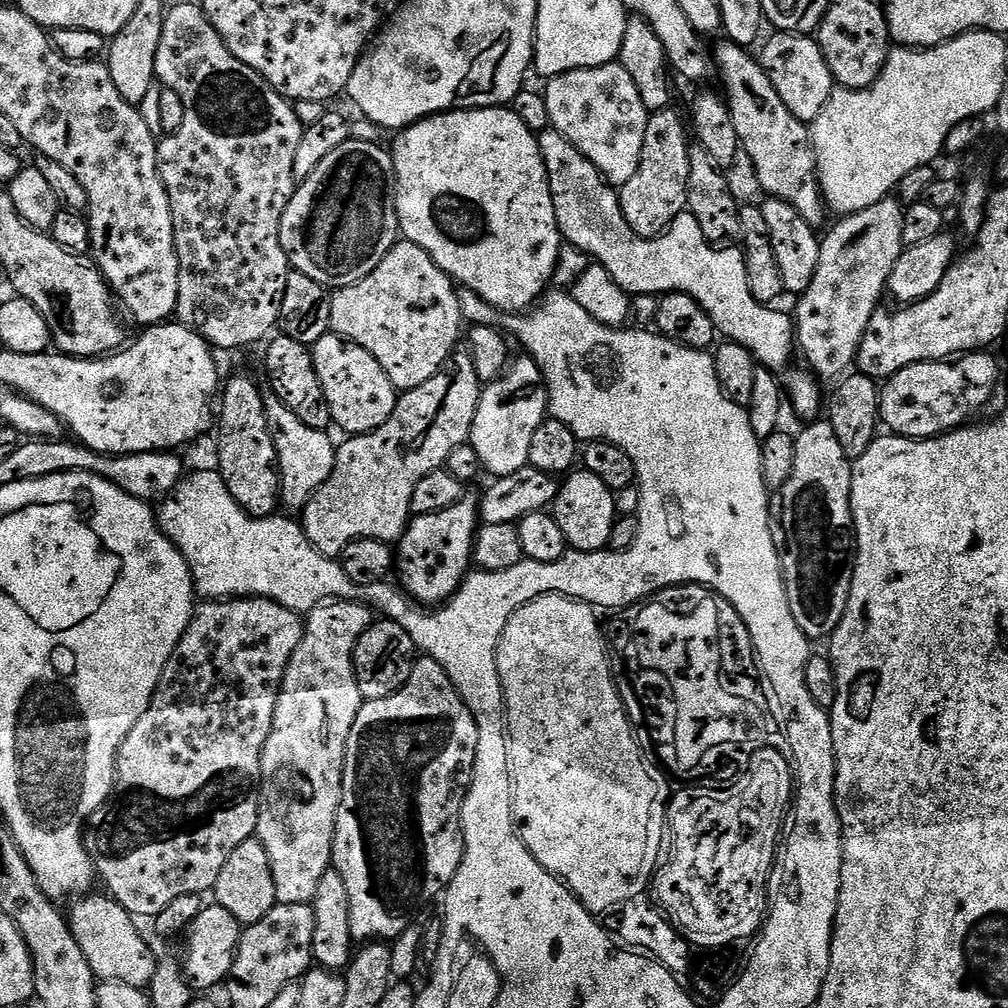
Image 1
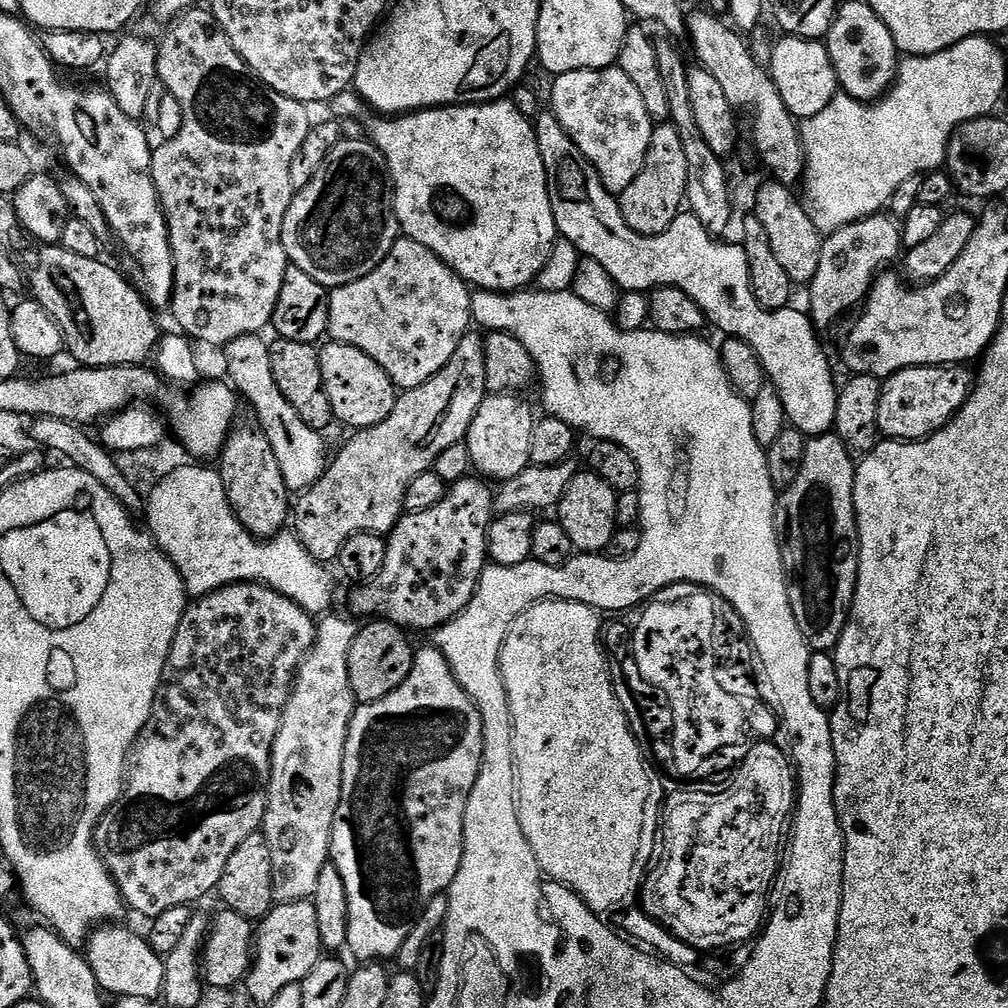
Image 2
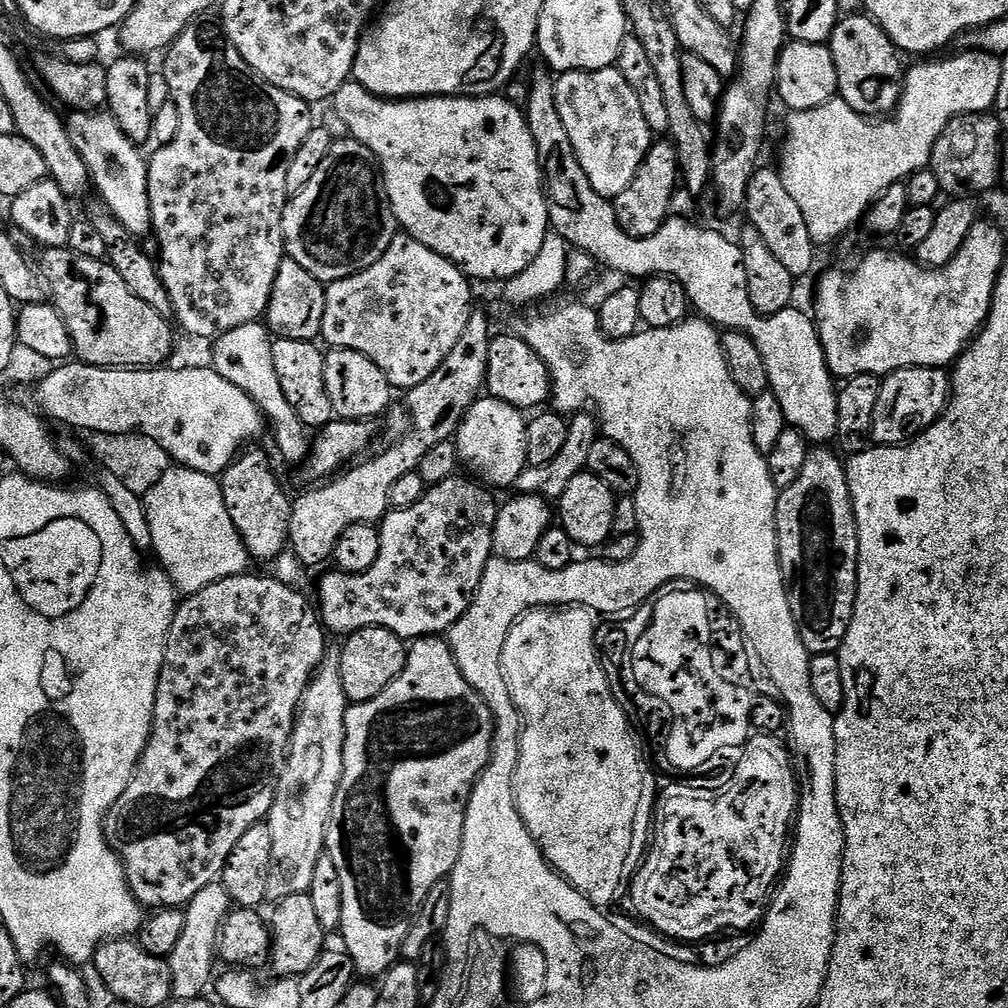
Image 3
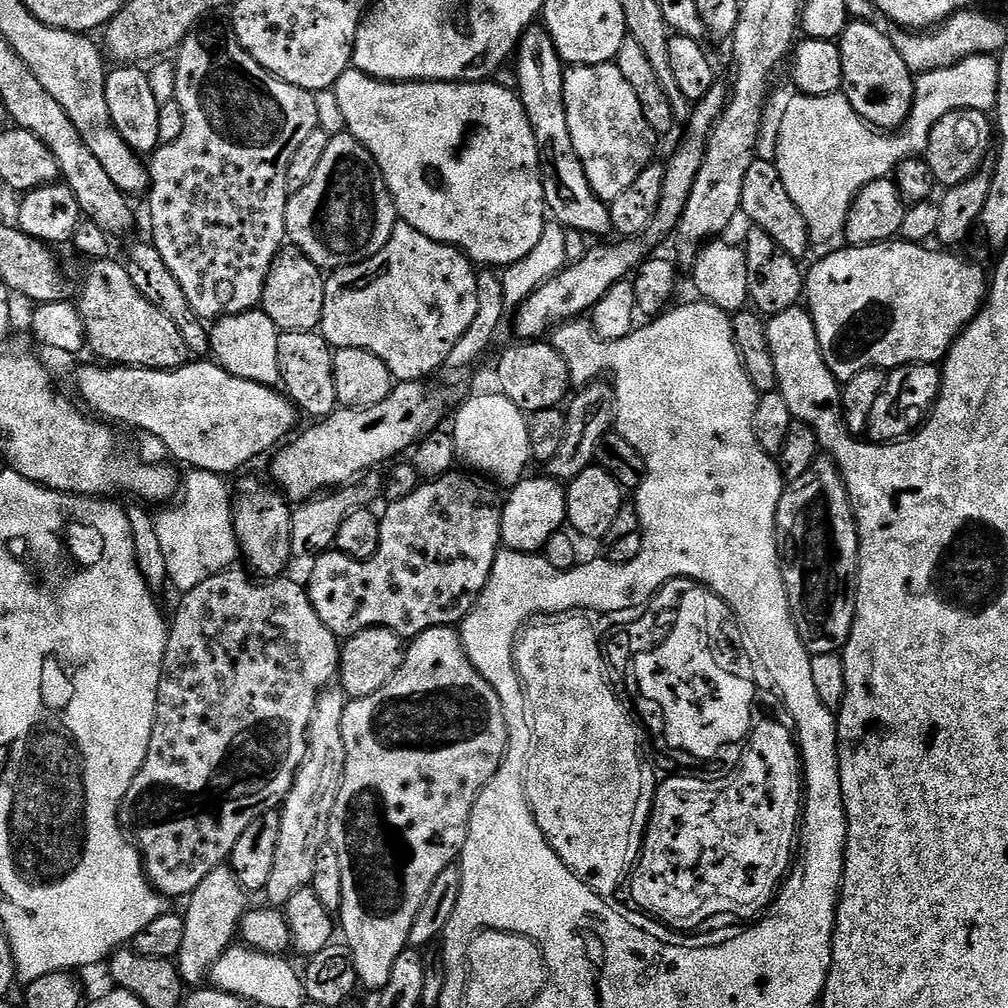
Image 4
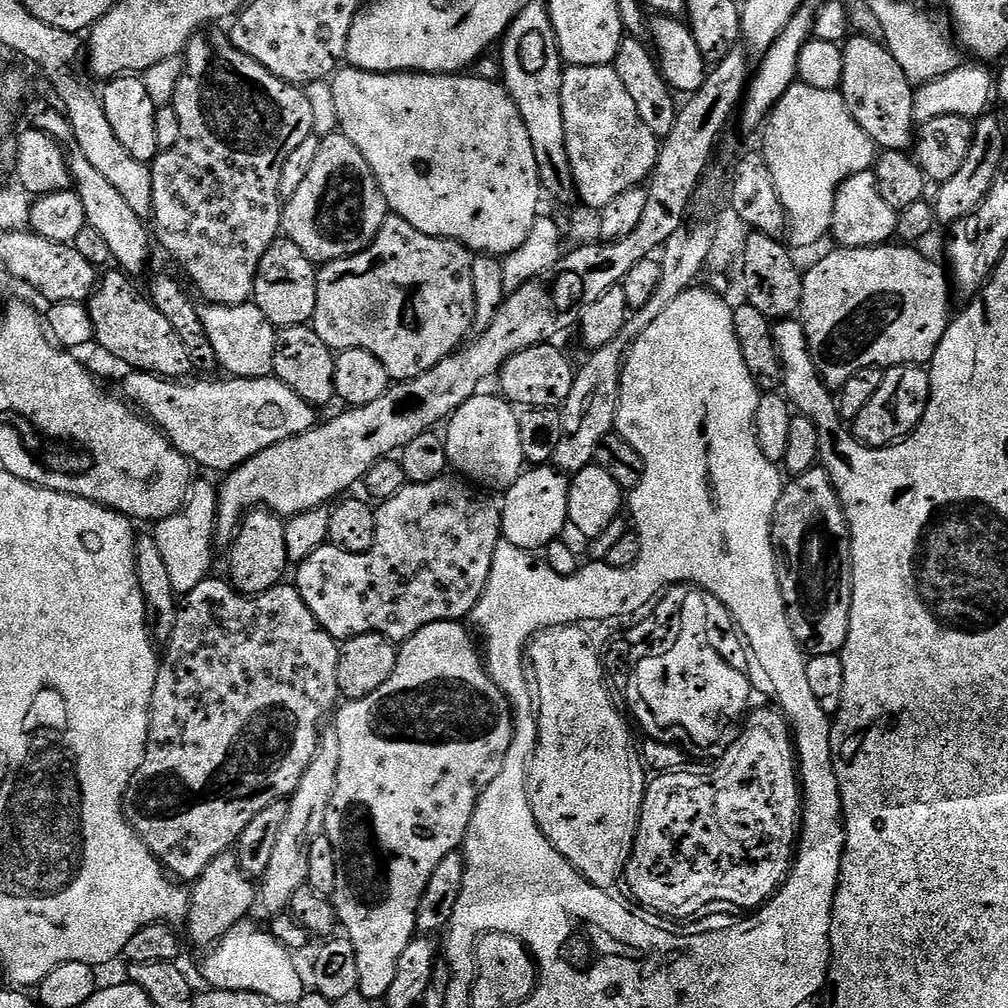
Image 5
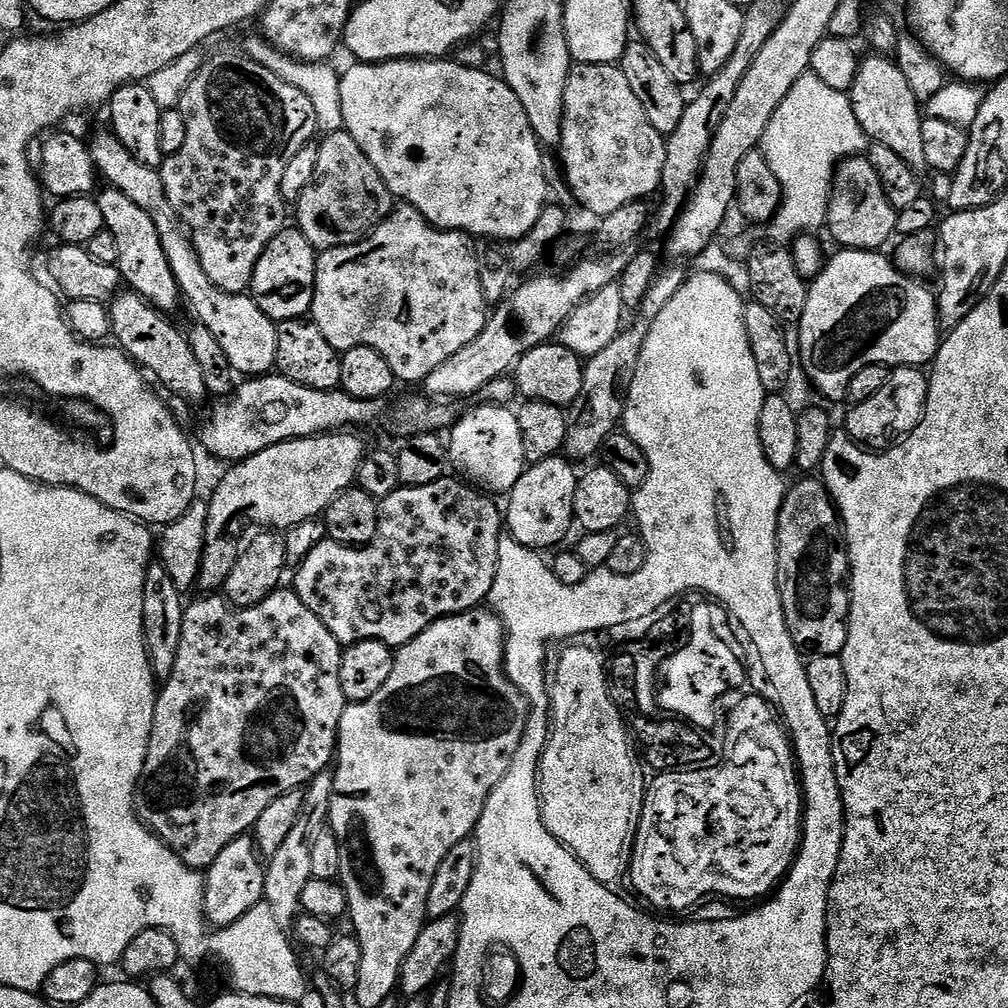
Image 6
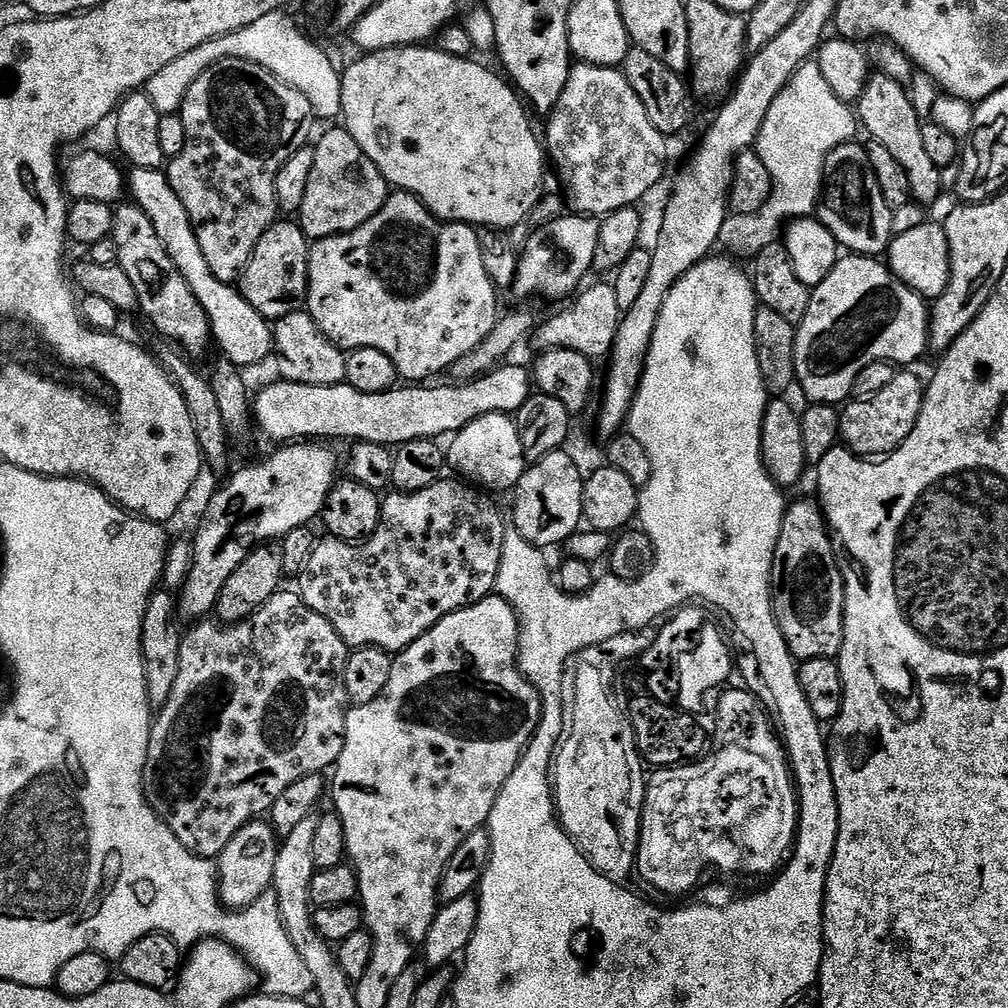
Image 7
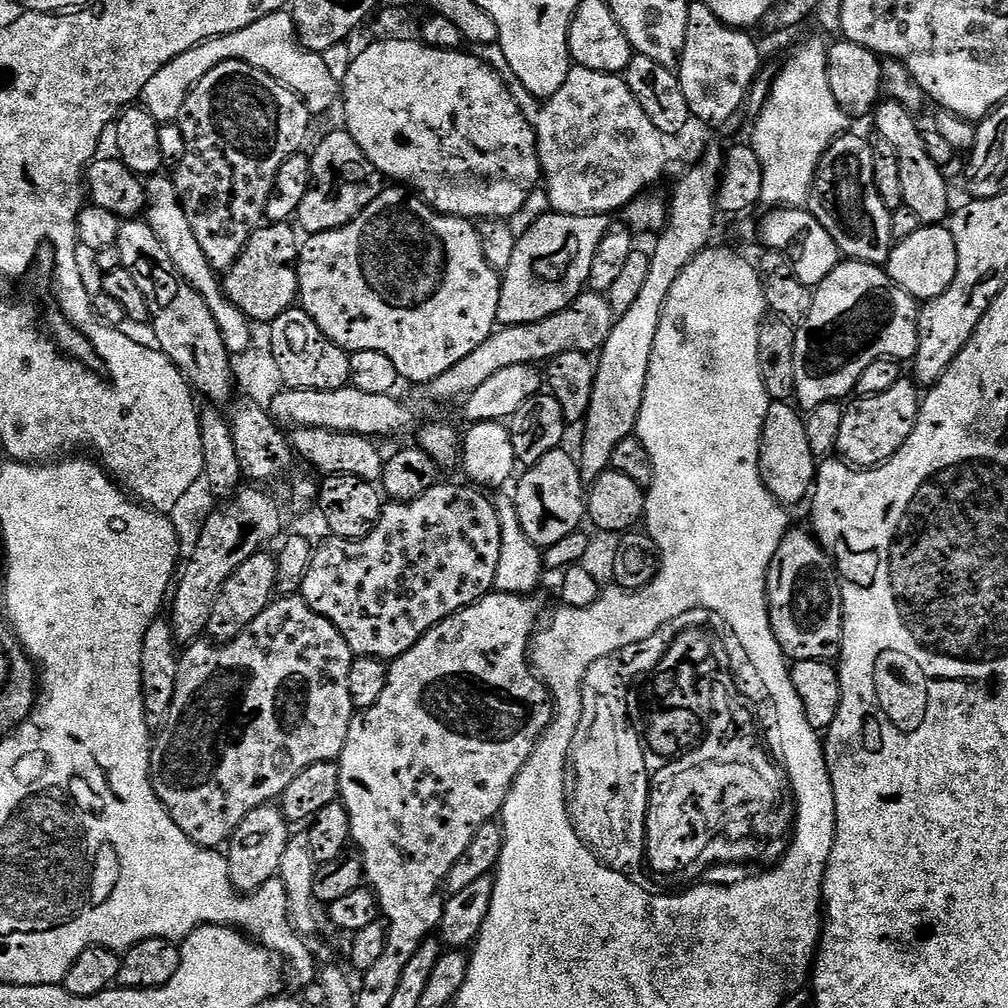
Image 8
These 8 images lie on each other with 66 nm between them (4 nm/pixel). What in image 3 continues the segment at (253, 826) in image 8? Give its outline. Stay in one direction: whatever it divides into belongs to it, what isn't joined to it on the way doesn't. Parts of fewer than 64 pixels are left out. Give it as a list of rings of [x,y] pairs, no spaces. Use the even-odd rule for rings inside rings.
[[[220,882],[202,886],[202,890],[198,890],[198,894],[190,898],[190,902],[184,908],[186,927],[182,929],[182,939],[166,958],[172,975],[172,994],[175,999],[199,1000],[207,993],[204,992],[207,988],[209,991],[213,987],[212,971],[215,970],[216,964],[218,965],[220,931],[233,907],[230,894]]]

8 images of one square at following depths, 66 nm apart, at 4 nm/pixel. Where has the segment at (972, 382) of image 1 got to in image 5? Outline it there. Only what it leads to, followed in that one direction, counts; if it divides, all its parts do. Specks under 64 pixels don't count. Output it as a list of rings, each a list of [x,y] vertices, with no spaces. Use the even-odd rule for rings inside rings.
[[[898,364],[889,367],[882,378],[882,386],[874,393],[874,398],[866,402],[862,414],[854,422],[854,435],[867,448],[886,448],[897,443],[912,432],[922,422],[930,398],[930,378],[928,368],[919,364]]]

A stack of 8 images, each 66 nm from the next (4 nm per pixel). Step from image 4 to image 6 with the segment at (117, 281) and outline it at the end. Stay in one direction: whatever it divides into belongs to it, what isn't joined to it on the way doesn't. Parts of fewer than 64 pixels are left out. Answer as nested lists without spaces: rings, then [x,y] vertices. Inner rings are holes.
[[[124,290],[111,301],[110,315],[112,317],[111,335],[116,336],[115,343],[145,373],[157,376],[170,391],[192,404],[200,404],[209,399],[210,393],[206,381],[202,379],[202,369],[194,358],[194,350],[190,350],[190,342],[183,331],[179,332],[171,324],[165,313],[152,307],[143,296],[137,296],[131,290]]]

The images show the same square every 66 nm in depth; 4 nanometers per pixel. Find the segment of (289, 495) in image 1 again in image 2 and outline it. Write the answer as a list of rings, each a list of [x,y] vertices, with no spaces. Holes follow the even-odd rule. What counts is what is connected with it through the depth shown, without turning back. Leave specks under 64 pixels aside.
[[[260,334],[243,336],[234,338],[234,342],[226,345],[223,352],[224,364],[228,367],[229,378],[227,377],[227,379],[230,381],[231,387],[243,399],[245,396],[249,406],[256,411],[255,423],[266,434],[266,438],[270,438],[270,447],[274,449],[274,458],[278,458],[278,466],[282,466],[282,478],[286,478],[289,493],[299,494],[305,492],[310,486],[314,486],[314,482],[318,482],[318,478],[322,478],[324,469],[330,463],[330,452],[324,449],[323,439],[325,437],[321,433],[315,432],[310,426],[306,426],[306,422],[302,422],[302,418],[298,418],[294,406],[290,406],[290,402],[286,402],[286,398],[282,398],[282,390],[278,390],[278,382],[274,382],[274,370],[270,366],[270,344],[269,341],[264,341],[264,338]]]

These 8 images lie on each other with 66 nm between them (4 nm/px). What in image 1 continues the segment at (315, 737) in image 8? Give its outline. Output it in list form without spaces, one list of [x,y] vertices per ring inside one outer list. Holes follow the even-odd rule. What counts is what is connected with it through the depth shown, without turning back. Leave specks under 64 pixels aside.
[[[260,596],[233,598],[231,600],[210,600],[195,605],[190,622],[174,650],[170,654],[170,662],[160,675],[158,686],[152,695],[150,706],[138,722],[134,722],[134,730],[126,734],[122,746],[116,755],[116,787],[106,805],[106,810],[95,812],[82,833],[84,849],[92,863],[95,875],[105,884],[107,895],[117,900],[133,918],[148,916],[155,918],[175,902],[178,898],[200,896],[204,892],[211,893],[218,882],[218,874],[222,874],[222,866],[226,866],[226,858],[230,853],[242,846],[242,842],[253,839],[256,834],[256,823],[260,813],[260,767],[262,766],[262,750],[266,746],[266,738],[274,722],[274,710],[278,702],[280,687],[288,669],[294,650],[298,650],[298,642],[302,642],[304,620],[301,613],[291,612],[273,600],[264,600]]]

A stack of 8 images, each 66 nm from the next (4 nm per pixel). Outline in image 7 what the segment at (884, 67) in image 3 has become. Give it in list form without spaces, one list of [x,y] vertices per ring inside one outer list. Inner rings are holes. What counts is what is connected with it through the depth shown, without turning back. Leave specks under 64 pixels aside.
[[[879,74],[869,75],[868,85],[862,90],[858,101],[858,120],[863,131],[865,128],[875,143],[884,144],[886,150],[894,154],[894,159],[902,162],[902,170],[906,170],[906,182],[910,182],[913,201],[931,206],[940,196],[942,169],[934,166],[934,161],[928,157],[926,145],[922,142],[924,124],[911,105],[909,89],[894,82],[894,78]]]

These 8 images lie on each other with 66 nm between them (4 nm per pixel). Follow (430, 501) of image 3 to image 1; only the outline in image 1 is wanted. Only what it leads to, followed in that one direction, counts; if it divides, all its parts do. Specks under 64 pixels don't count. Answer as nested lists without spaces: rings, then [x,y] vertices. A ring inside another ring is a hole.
[[[472,494],[465,495],[464,499],[450,506],[450,510],[440,510],[438,514],[412,516],[394,548],[394,572],[397,577],[400,575],[399,587],[421,606],[447,604],[470,575],[470,569],[474,564],[474,541],[481,524],[480,505],[477,497],[472,497]]]

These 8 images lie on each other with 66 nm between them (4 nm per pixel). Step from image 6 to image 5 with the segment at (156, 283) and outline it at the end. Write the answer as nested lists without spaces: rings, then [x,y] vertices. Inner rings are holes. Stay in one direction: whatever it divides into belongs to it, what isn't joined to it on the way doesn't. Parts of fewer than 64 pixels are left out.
[[[78,150],[71,153],[70,171],[74,190],[82,198],[82,204],[86,206],[88,224],[94,226],[94,230],[102,233],[102,238],[110,245],[113,261],[129,277],[136,278],[135,276],[148,264],[152,244],[154,248],[149,225],[148,228],[144,225],[147,224],[145,217],[134,214],[134,209],[122,199],[122,194],[118,194],[118,190],[114,190],[111,182]],[[148,232],[150,237],[148,237]]]

